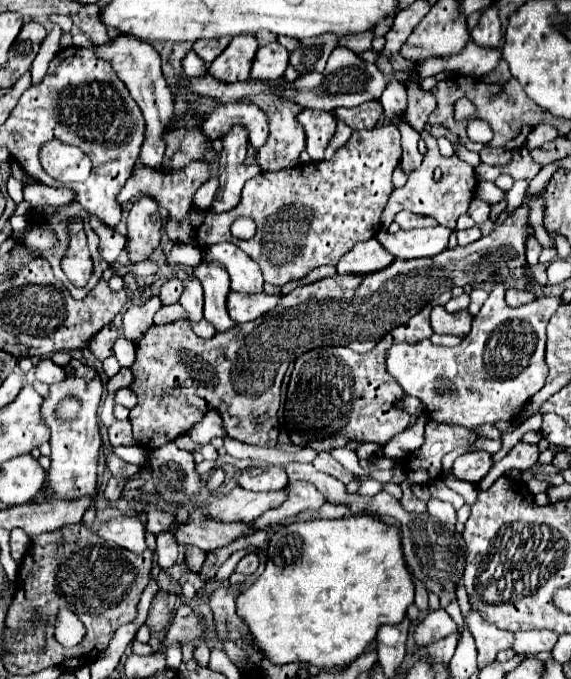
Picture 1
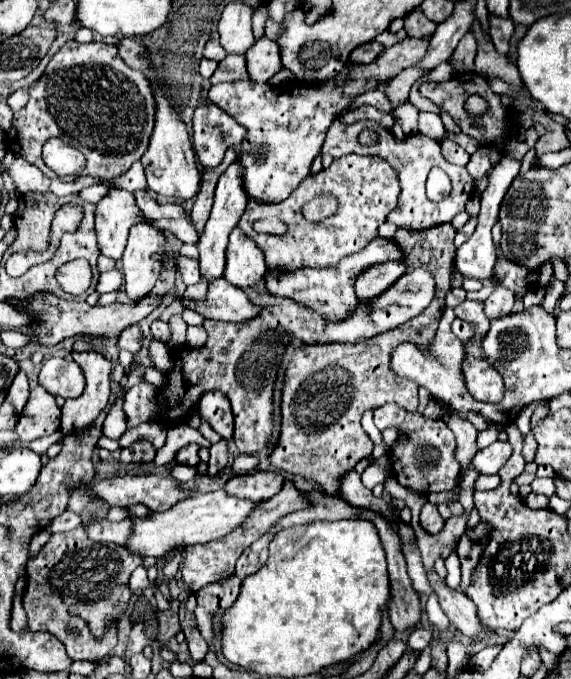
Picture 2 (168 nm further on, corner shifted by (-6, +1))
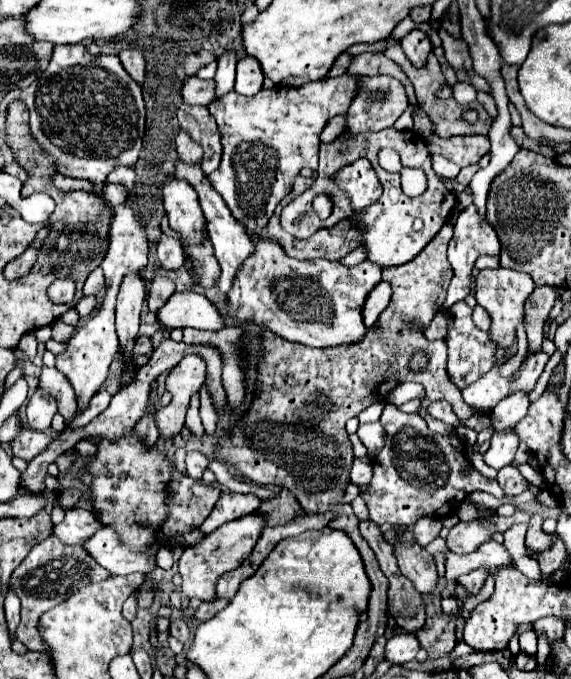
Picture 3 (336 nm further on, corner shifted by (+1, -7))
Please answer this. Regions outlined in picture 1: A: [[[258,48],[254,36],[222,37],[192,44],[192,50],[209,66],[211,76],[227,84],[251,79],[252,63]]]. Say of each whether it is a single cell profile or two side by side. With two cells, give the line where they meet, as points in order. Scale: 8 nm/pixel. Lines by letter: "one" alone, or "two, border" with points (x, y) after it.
A: two, border (231, 38), (220, 52), (209, 66)

